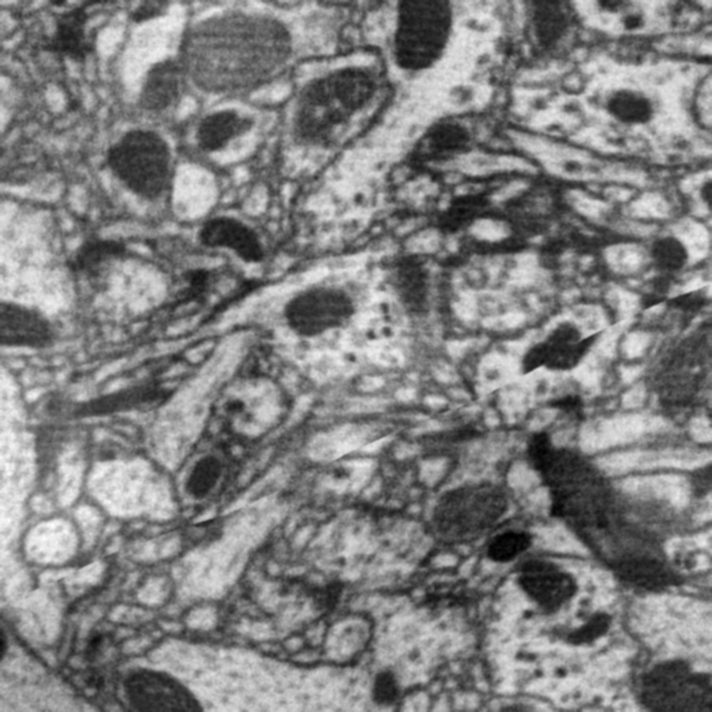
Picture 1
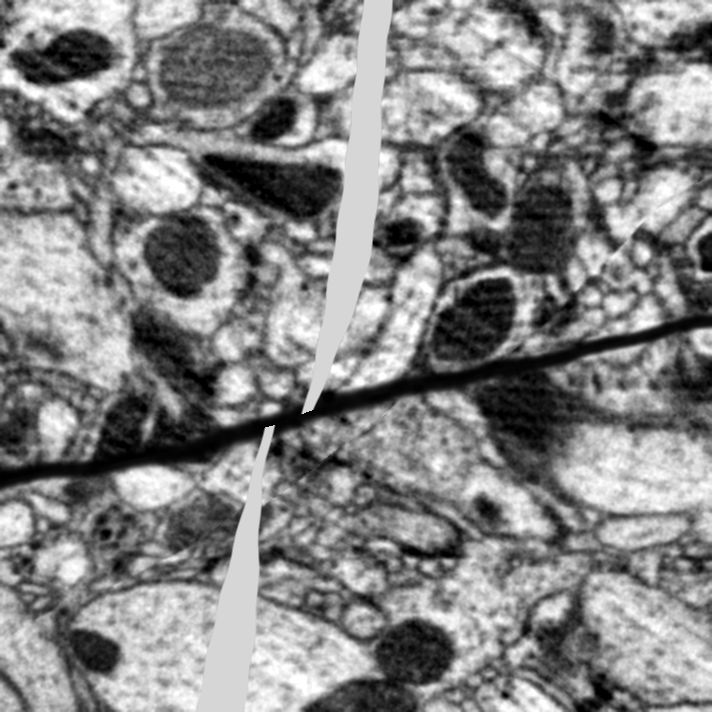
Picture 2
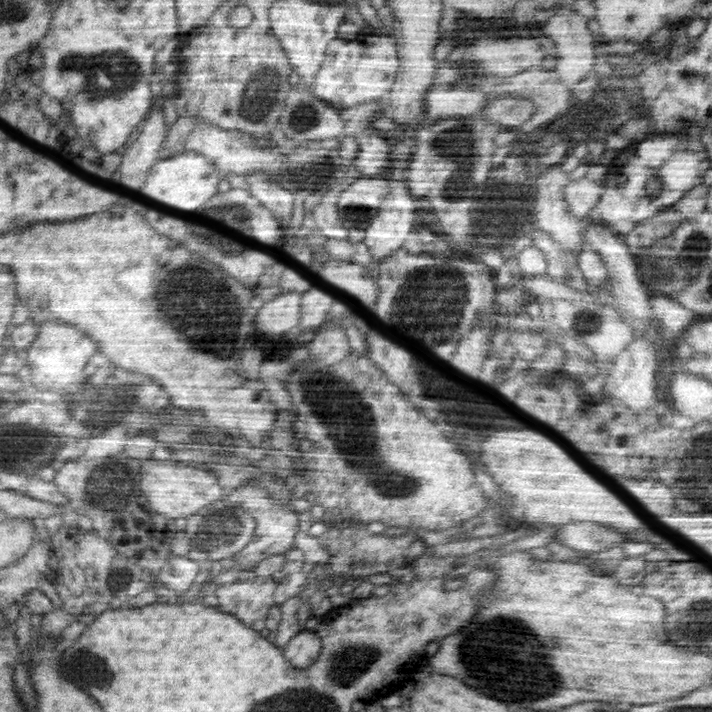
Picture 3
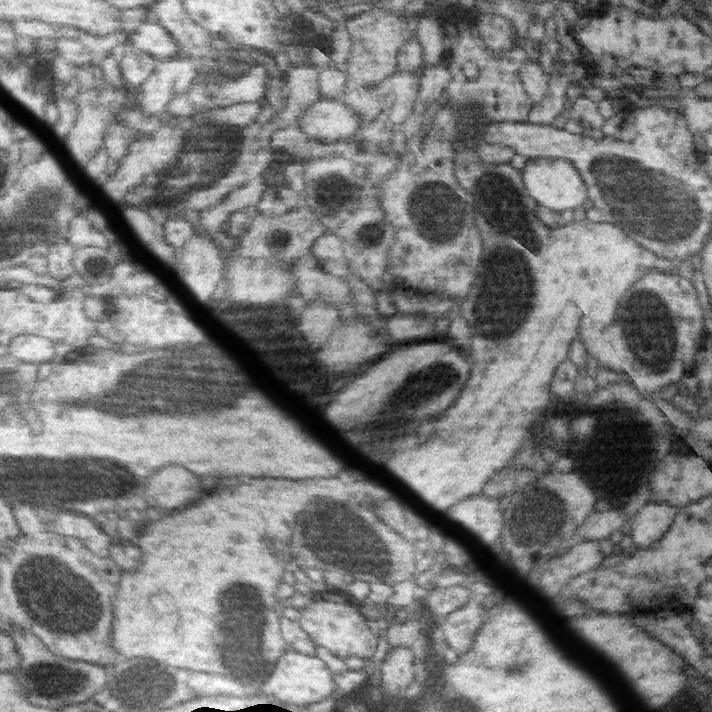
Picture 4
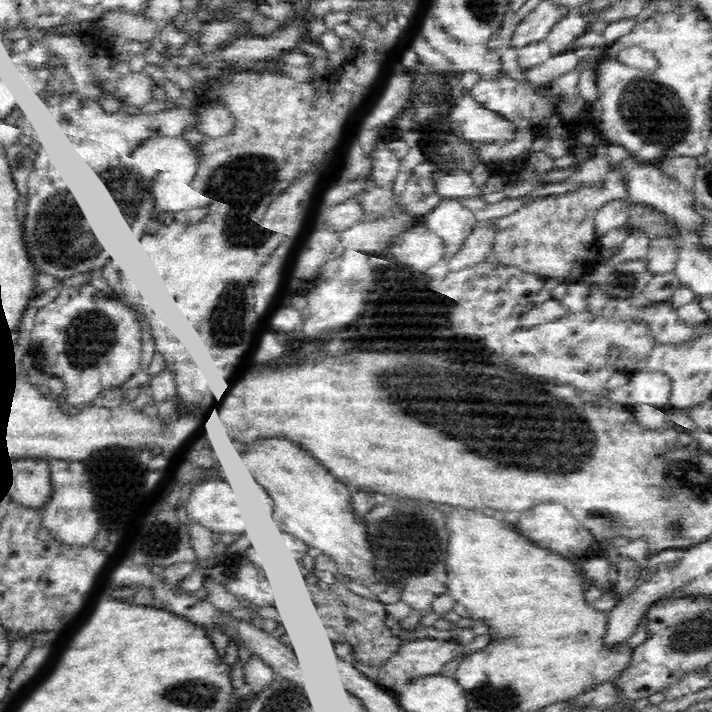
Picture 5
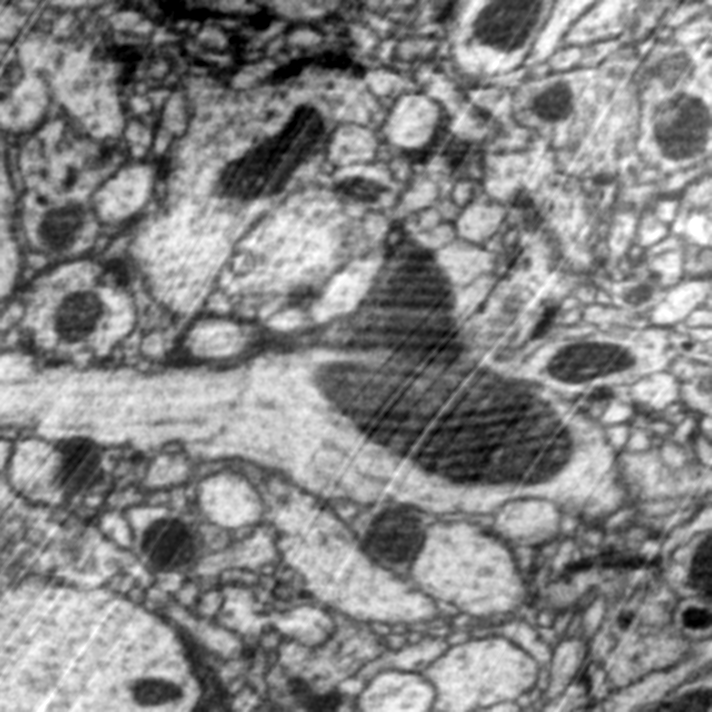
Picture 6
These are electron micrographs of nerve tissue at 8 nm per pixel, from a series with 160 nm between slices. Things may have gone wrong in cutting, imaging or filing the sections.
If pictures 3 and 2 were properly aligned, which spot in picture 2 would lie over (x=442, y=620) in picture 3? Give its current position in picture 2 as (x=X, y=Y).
(x=500, y=618)

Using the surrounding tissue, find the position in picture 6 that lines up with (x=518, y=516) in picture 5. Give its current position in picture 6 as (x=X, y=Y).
(x=495, y=519)

